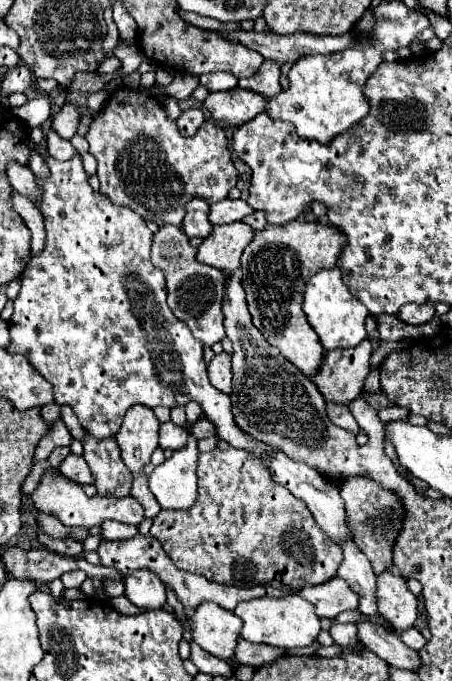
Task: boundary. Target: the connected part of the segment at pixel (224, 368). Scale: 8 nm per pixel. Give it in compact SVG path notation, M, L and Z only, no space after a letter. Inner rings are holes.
M227 353L215 355L207 365L209 383L223 393L231 393L231 357Z

